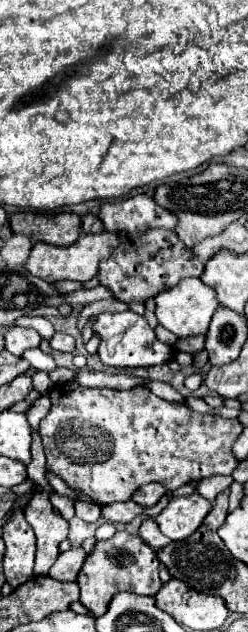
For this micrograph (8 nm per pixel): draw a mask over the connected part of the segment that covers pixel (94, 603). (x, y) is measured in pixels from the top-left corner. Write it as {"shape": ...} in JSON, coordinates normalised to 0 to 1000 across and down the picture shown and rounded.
{"shape":[[[472,842],[448,854],[391,858],[375,877],[351,880],[335,902],[310,915],[327,934],[327,956],[375,972],[423,972],[440,949],[472,937],[552,937],[585,943],[625,943],[649,930],[641,921],[641,886],[625,873],[552,848],[520,842]]]}

